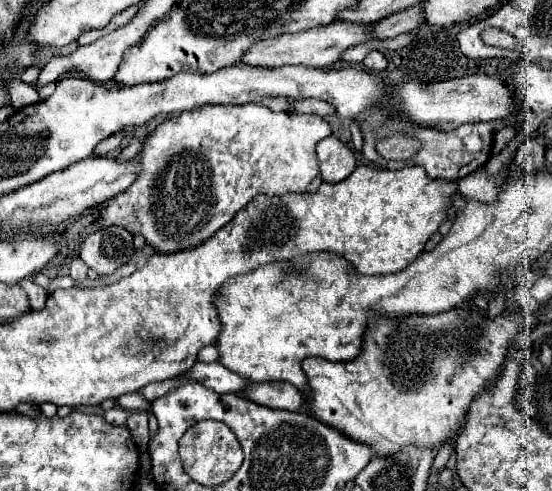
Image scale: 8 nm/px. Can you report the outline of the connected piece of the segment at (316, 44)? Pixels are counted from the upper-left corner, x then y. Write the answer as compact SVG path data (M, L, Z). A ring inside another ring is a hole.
M334 21L324 27L308 29L304 33L280 35L270 37L264 41L256 41L250 49L244 51L242 63L250 67L284 67L284 65L306 65L306 67L332 67L338 63L344 49L356 43L364 43L370 39L370 25L356 25L356 23L342 23Z

